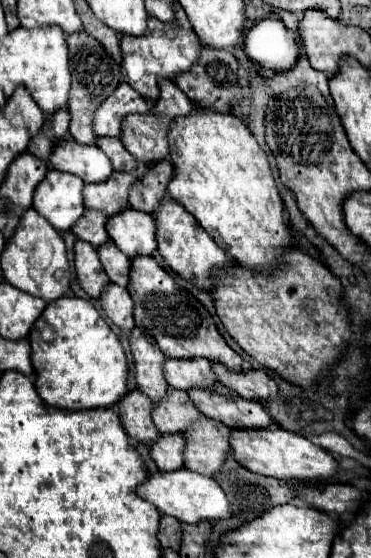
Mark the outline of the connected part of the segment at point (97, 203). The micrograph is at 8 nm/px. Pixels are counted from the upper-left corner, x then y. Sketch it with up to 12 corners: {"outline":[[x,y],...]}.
{"outline":[[114,171],[82,189],[86,209],[114,215],[128,207],[136,177]]}

